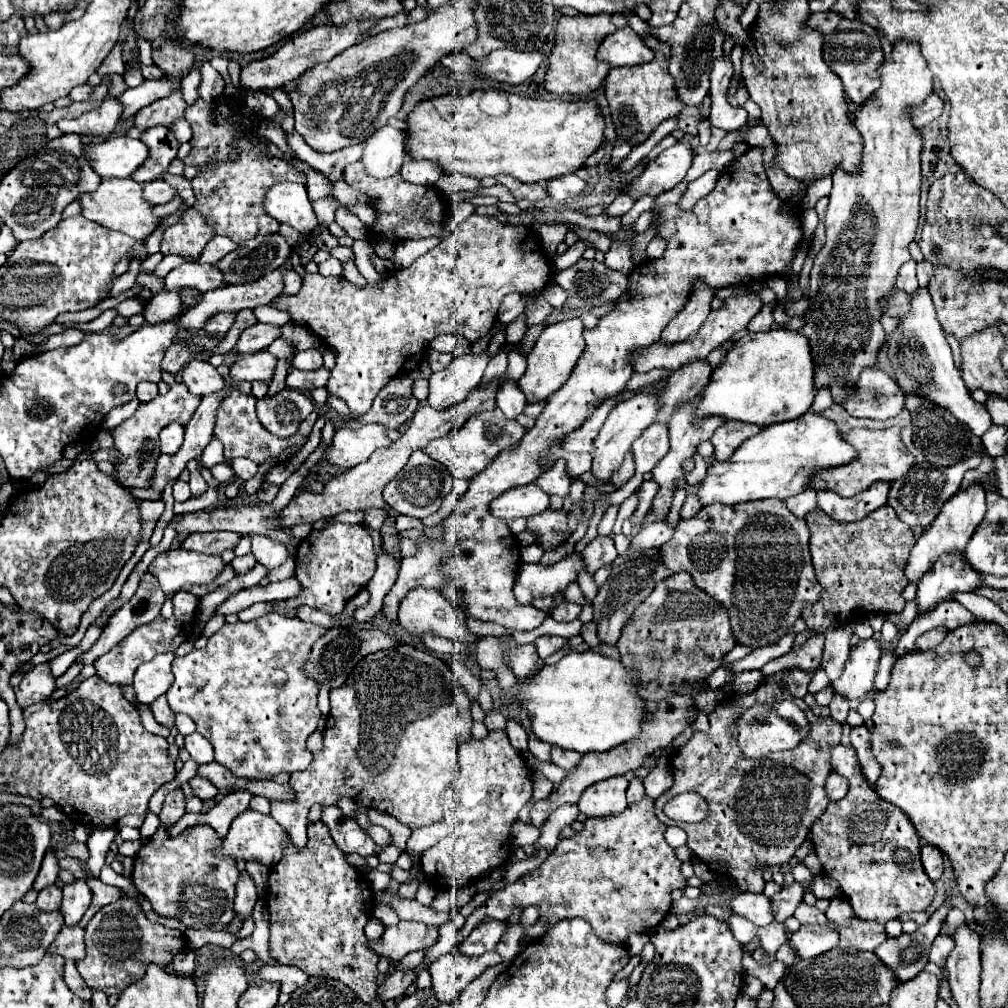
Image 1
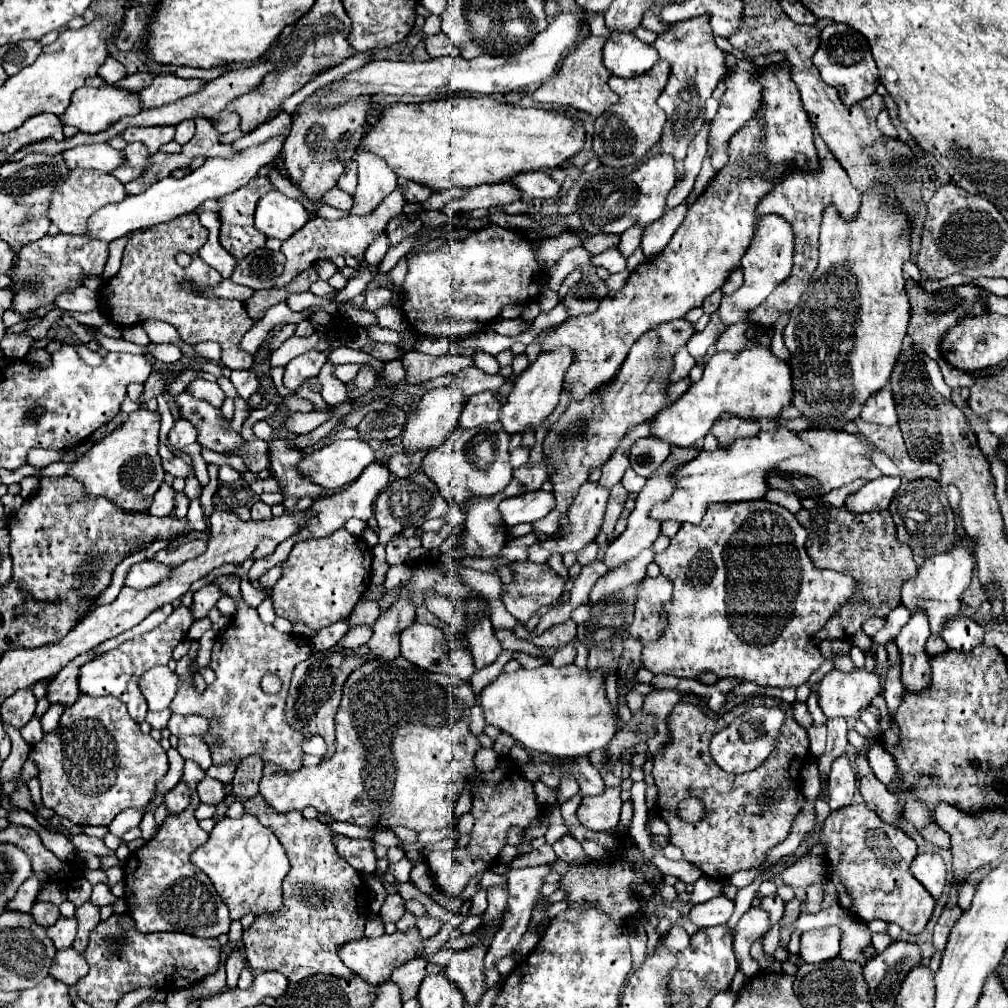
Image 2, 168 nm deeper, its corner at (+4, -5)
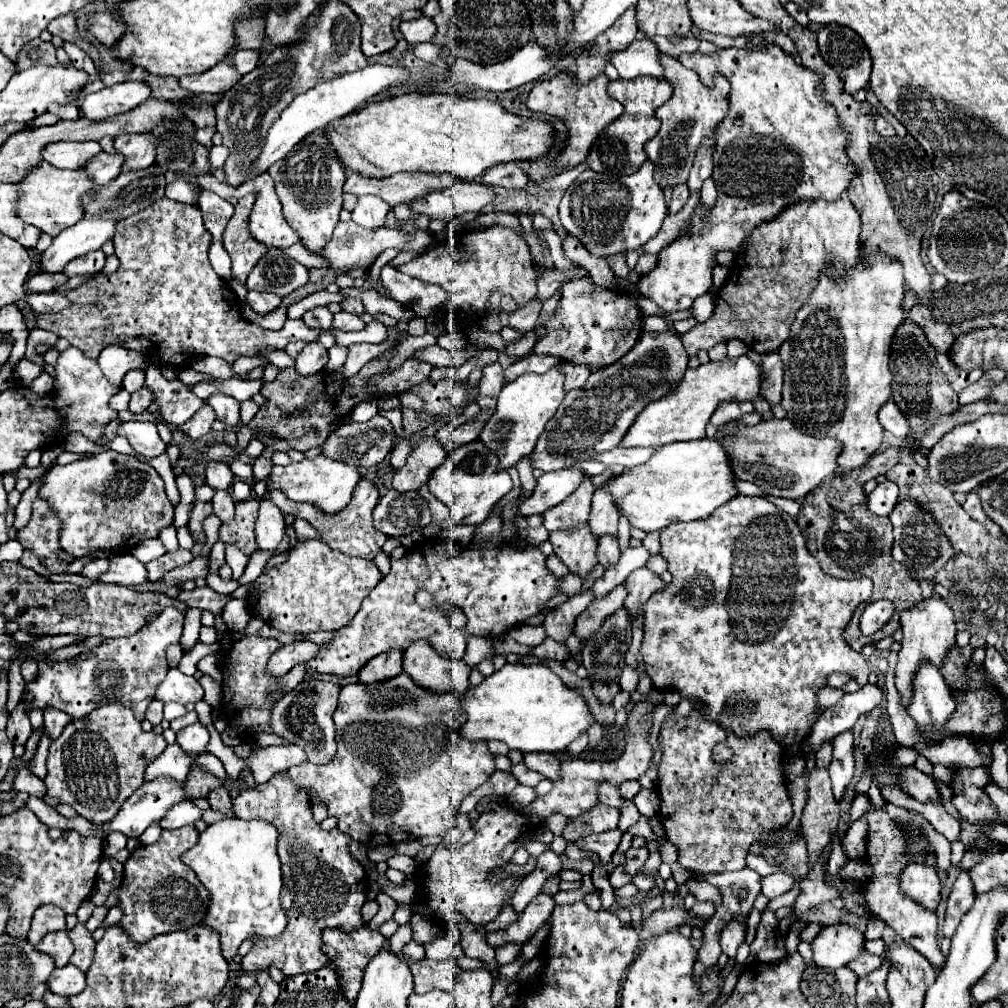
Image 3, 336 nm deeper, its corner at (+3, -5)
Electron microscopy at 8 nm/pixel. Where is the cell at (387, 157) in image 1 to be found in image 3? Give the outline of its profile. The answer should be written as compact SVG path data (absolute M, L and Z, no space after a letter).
M361 196L355 210L353 210L353 220L369 230L377 230L385 226L385 218L387 212L391 210L391 206L377 198L377 196Z

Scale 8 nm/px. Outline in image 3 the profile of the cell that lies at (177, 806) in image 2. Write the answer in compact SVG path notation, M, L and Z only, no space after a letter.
M193 766L187 776L187 796L189 798L207 798L207 794L219 786L223 786L223 780L205 772L201 766Z

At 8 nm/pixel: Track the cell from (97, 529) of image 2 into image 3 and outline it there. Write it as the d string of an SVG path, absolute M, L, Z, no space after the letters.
M35 500L33 516L29 524L17 532L17 540L21 540L27 550L35 552L47 570L57 574L67 570L67 564L57 558L57 554L61 552L57 516L49 512L49 504L45 504L45 500Z

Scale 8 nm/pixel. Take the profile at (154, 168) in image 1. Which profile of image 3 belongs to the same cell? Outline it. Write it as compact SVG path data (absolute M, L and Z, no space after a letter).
M101 152L101 156L93 156L83 170L87 172L87 176L95 182L95 184L107 184L109 180L113 180L115 176L119 176L121 172L121 154L107 154Z

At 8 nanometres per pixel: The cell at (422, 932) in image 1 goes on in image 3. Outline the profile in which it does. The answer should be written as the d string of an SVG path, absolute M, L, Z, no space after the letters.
M361 926L353 932L343 932L337 928L325 928L321 932L321 940L323 940L323 952L329 956L331 966L337 970L339 974L339 986L341 992L345 996L345 1000L349 1004L355 1002L357 992L361 990L361 980L363 980L363 970L369 964L369 960L379 952L379 948L383 948L385 938L377 932L377 930L369 930L369 926Z

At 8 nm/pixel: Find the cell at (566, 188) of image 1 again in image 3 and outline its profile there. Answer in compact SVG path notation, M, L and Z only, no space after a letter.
M503 162L503 164L497 164L495 168L489 168L481 176L481 180L489 186L503 186L507 190L521 190L529 184L529 176L515 162Z

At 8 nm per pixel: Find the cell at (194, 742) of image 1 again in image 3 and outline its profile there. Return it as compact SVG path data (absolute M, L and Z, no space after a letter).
M195 722L183 730L177 732L177 744L189 752L189 754L203 754L207 752L207 742L209 742L209 732L203 724Z

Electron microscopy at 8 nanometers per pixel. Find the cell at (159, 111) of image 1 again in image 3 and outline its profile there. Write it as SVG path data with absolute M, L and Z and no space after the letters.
M125 134L115 138L115 152L125 158L121 172L149 168L155 160L155 138L149 134Z

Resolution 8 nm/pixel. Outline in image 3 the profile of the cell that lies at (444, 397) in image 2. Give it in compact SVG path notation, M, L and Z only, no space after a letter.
M415 432L415 434L411 434L409 440L415 442L415 448L413 448L407 464L401 470L397 470L395 478L393 478L393 488L401 494L409 492L409 490L419 490L423 484L427 484L431 472L447 456L435 436L427 438L427 436L421 436L419 432Z

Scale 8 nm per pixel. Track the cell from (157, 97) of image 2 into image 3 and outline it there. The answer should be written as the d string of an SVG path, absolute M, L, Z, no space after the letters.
M227 56L217 64L217 68L211 68L203 74L183 76L179 84L193 94L223 94L231 90L239 80L241 80L241 74L233 66L233 58Z

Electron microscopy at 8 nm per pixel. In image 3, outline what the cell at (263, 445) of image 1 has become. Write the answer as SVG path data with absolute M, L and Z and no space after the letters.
M155 364L147 368L145 386L153 392L153 402L159 408L157 412L161 420L173 426L183 426L185 420L189 420L205 404L179 380L165 380Z

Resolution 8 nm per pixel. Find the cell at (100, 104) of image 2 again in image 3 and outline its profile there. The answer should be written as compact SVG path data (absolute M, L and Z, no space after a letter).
M119 82L89 94L83 100L83 114L89 120L105 120L129 112L143 104L151 96L151 88L145 82Z

